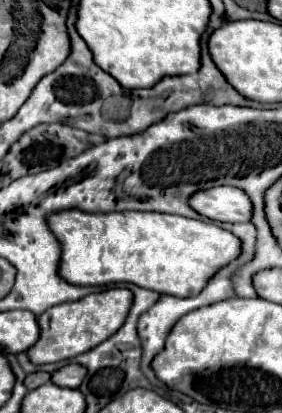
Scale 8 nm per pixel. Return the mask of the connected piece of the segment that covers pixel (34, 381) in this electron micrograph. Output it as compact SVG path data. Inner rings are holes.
M38 371L38 373L30 373L30 375L26 375L24 385L26 385L28 391L32 391L32 389L44 385L46 381L50 381L50 373L46 373L46 371Z

